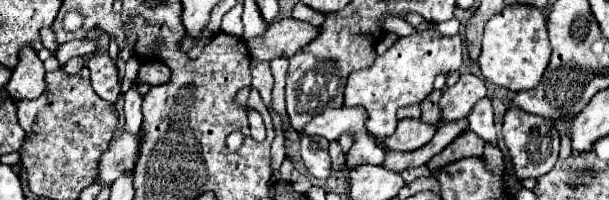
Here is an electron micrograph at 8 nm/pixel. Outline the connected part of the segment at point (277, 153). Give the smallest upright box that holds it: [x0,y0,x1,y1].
[270,113,286,169]

